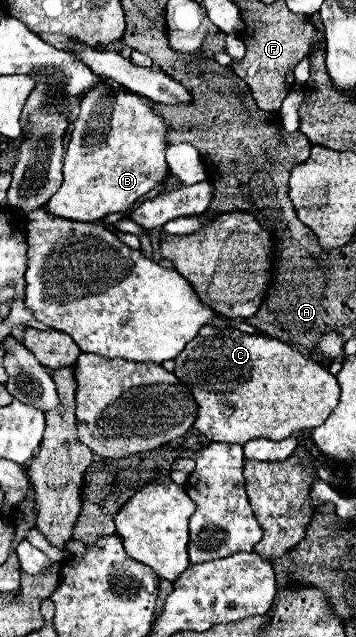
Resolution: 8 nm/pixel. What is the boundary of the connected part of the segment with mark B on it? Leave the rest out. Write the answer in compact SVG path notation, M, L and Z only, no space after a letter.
M107 82L97 84L81 100L81 112L73 124L71 140L63 160L65 180L45 206L47 212L55 216L79 222L97 222L111 212L125 214L133 208L135 202L139 202L149 190L159 186L169 174L165 162L165 148L169 146L165 134L169 130L169 124L163 120L159 110L151 104L109 104L107 88Z

